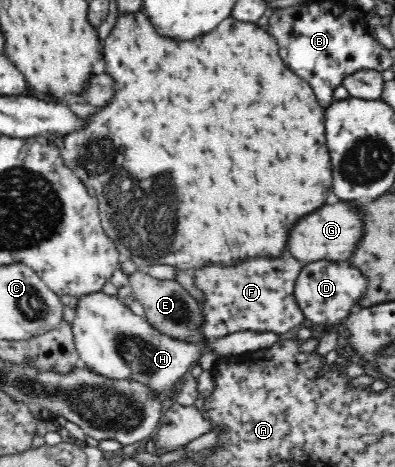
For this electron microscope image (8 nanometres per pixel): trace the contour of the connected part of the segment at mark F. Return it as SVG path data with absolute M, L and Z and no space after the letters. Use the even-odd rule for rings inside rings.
M291 256L273 263L261 263L261 259L257 259L257 263L242 263L228 269L209 266L192 273L196 285L206 294L203 304L208 321L204 331L208 337L218 339L240 331L280 335L303 323L301 310L297 309L293 297L293 285L303 264Z

